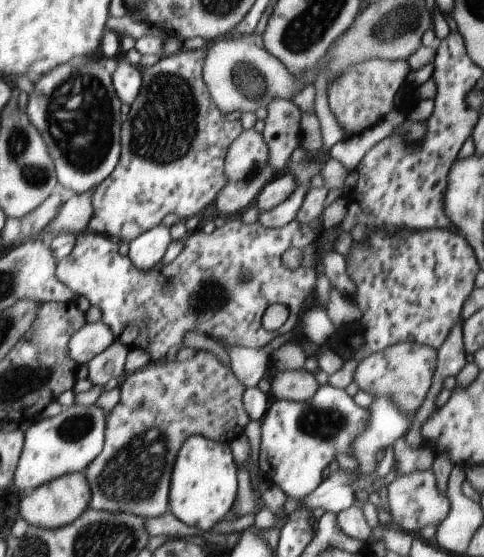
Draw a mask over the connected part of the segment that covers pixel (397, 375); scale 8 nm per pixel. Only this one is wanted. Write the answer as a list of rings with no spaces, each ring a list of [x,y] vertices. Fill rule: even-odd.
[[[401,342],[380,352],[370,353],[358,368],[354,368],[354,382],[358,388],[376,396],[388,396],[402,414],[414,414],[428,389],[434,374],[436,351],[426,345]]]

